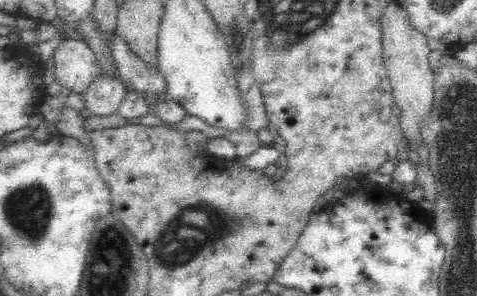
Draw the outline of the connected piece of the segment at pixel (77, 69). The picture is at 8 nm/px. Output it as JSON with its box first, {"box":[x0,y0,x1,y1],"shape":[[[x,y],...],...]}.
{"box":[53,37,100,94],"shape":[[[66,37],[60,46],[53,52],[55,76],[60,86],[65,86],[70,92],[75,94],[82,94],[87,90],[87,86],[99,76],[100,64],[95,57],[95,54],[89,48],[84,40],[68,40]]]}

